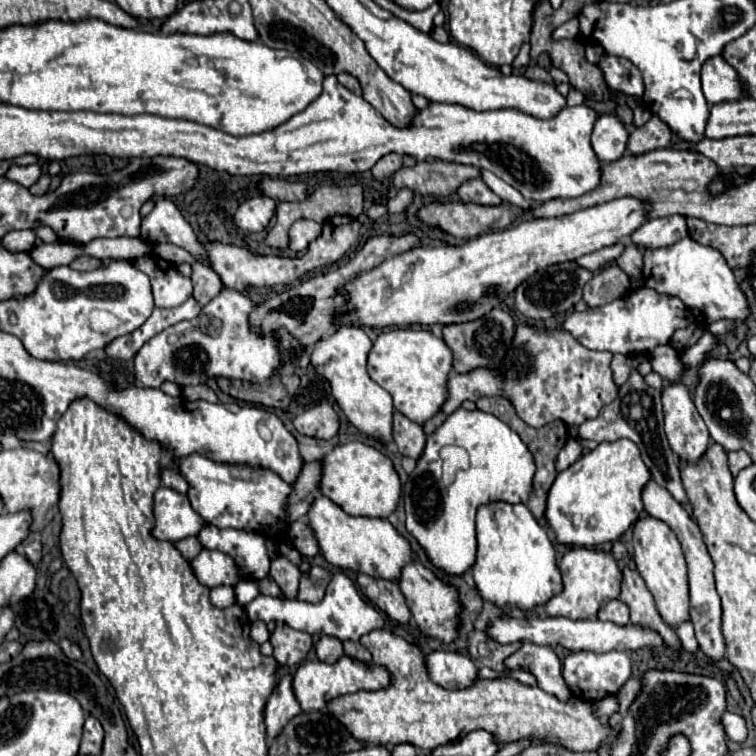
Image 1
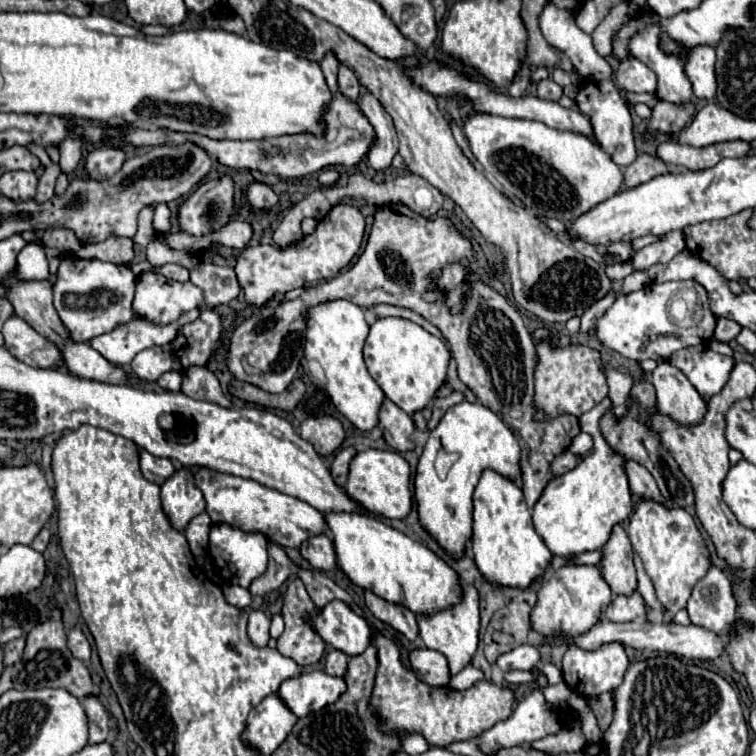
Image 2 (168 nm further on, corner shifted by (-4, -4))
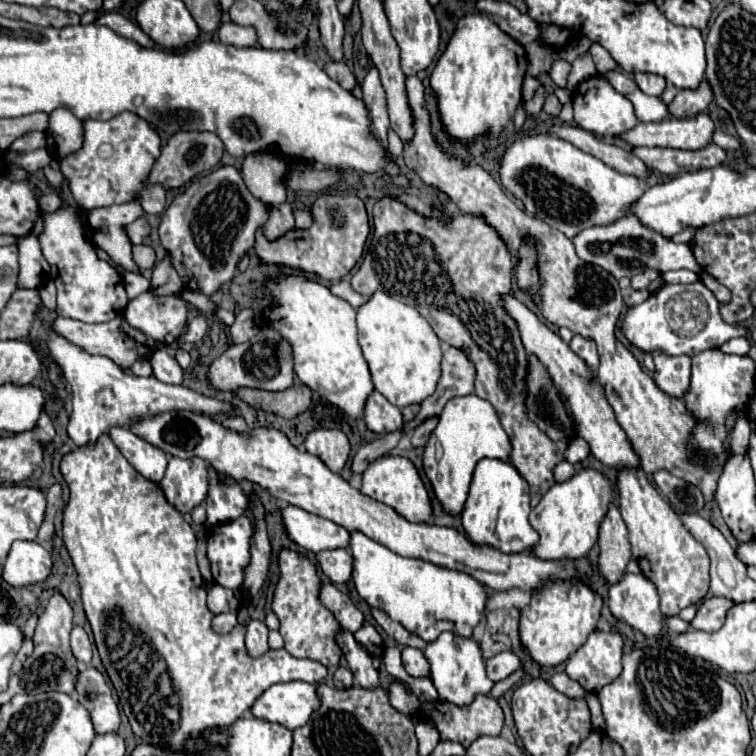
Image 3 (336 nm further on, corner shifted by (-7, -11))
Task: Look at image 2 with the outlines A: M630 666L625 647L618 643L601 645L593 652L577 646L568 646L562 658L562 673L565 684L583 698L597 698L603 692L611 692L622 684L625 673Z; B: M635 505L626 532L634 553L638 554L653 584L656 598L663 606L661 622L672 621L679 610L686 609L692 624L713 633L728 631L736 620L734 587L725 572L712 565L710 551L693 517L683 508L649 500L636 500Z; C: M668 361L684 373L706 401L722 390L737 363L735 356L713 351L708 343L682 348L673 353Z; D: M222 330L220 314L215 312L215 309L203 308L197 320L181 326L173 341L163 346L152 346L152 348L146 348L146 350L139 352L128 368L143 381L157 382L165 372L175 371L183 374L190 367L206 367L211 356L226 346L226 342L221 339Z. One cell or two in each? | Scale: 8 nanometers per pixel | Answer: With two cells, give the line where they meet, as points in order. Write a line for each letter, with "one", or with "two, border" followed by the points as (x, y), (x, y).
A: one
B: two, border (711, 564), (692, 587), (690, 596), (685, 604), (686, 608)
C: one
D: one

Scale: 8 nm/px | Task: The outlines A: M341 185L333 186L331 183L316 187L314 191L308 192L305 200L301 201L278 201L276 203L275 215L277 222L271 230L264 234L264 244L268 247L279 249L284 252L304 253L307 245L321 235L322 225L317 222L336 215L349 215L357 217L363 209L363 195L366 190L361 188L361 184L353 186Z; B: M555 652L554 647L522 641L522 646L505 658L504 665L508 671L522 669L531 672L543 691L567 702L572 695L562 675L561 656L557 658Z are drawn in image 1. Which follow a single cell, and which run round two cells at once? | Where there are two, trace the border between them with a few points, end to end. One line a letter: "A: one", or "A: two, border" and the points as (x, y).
A: two, border (316, 222), (313, 219), (302, 217), (289, 227), (289, 251)
B: one

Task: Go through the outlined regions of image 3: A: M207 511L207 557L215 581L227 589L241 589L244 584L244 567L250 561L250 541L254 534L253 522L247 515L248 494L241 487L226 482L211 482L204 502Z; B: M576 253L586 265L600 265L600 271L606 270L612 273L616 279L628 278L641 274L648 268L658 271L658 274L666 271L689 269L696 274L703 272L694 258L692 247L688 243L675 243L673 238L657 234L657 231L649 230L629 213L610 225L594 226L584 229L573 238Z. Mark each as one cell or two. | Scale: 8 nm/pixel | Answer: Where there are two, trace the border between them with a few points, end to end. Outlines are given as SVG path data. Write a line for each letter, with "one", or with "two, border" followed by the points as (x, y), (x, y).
A: two, border (245, 514), (242, 513), (228, 522), (221, 522), (207, 527)
B: one

